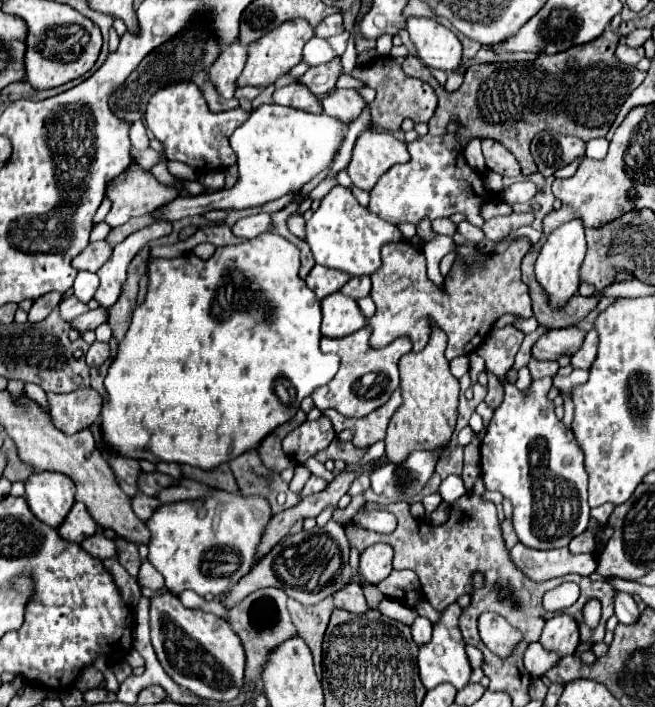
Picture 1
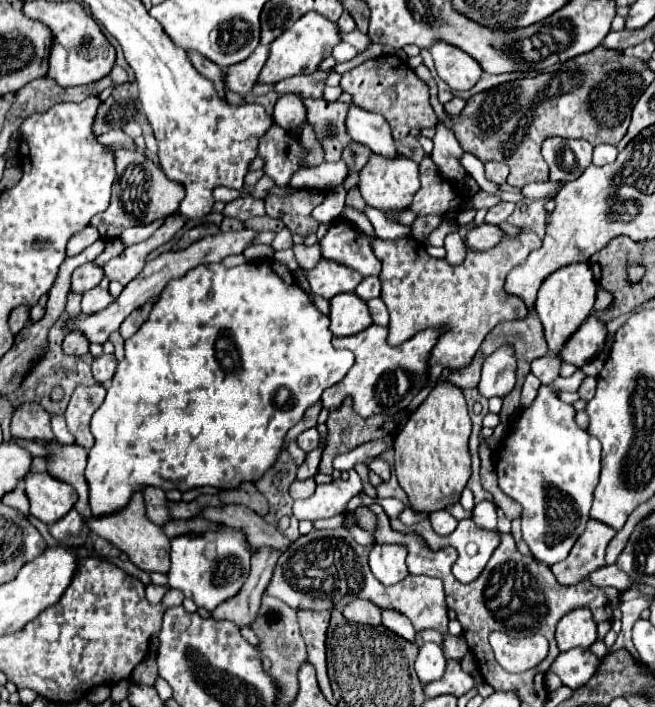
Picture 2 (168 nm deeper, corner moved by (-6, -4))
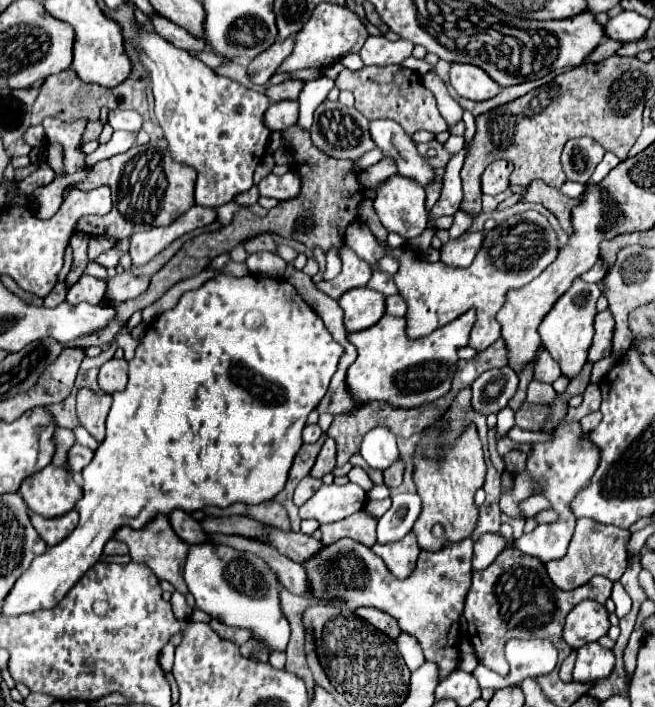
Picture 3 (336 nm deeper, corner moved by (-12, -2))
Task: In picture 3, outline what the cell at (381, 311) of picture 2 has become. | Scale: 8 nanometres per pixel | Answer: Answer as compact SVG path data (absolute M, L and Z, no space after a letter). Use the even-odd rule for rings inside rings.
M392 295L386 299L386 313L390 315L396 315L396 317L404 317L408 311L408 303L404 303L404 297L402 295Z

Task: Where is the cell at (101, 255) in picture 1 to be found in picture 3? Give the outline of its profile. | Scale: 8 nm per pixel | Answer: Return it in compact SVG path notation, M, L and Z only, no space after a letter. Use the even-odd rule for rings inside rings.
M82 275L68 291L68 297L66 301L70 301L72 305L78 305L82 301L86 303L100 303L104 299L104 293L106 293L106 283L96 279L96 277L90 277L90 275Z

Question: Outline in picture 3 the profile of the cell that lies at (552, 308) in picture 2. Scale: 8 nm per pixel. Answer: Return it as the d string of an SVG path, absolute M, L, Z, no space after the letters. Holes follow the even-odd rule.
M580 277L572 283L572 287L558 299L554 309L544 317L540 325L540 339L544 349L552 355L552 359L558 361L562 375L568 379L574 379L584 363L588 361L588 349L592 345L594 337L594 317L598 313L596 301L600 297L600 289L596 283L586 283Z

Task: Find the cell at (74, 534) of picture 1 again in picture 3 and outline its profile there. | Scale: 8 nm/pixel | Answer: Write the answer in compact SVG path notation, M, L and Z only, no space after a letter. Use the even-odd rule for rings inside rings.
M68 511L54 519L44 519L40 515L32 515L30 519L32 519L32 525L38 531L38 535L46 541L48 547L52 547L52 545L60 543L62 539L66 539L74 531L74 527L78 523L78 513Z

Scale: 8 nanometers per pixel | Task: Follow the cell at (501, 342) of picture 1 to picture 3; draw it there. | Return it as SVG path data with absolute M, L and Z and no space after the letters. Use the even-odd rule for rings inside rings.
M510 367L490 369L472 383L472 409L482 415L498 413L518 389L518 375Z

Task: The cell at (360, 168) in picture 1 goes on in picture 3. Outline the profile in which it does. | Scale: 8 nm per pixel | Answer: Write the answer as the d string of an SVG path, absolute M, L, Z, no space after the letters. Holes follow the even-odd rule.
M394 175L386 179L386 183L378 189L378 195L374 199L374 209L388 231L398 233L402 239L408 241L412 237L418 237L428 225L428 211L424 209L424 199L426 199L426 193L418 183L402 175Z

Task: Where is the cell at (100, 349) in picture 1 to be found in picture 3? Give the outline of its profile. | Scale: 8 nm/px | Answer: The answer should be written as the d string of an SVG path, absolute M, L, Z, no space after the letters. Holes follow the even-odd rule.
M110 359L108 363L104 363L100 367L98 383L100 383L100 389L108 395L112 395L116 391L124 391L126 383L128 383L128 363L126 363L126 359Z

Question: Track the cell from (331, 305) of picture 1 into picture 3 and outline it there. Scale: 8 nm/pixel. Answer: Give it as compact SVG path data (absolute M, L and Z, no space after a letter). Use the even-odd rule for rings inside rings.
M358 287L346 291L338 303L344 309L344 325L352 333L364 331L382 319L386 297L370 287Z

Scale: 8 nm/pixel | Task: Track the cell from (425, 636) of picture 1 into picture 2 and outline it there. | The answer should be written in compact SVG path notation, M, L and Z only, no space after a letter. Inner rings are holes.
M424 643L420 647L420 653L418 653L418 659L414 665L422 685L442 677L444 667L446 667L446 657L444 657L442 649L436 643Z

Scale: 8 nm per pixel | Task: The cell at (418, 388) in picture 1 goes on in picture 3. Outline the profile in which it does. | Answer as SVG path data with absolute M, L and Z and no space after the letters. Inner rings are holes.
M470 425L460 439L456 439L454 447L448 451L442 451L440 459L428 461L422 451L428 443L436 439L438 431L432 431L428 437L422 439L422 445L416 451L414 463L414 483L418 487L418 495L422 497L422 513L414 525L414 533L418 537L418 545L422 551L438 551L444 549L450 543L464 541L472 537L472 531L476 529L478 523L478 507L474 503L474 493L484 485L484 475L486 475L486 463L484 463L484 453L482 453L482 443L478 439L476 427ZM440 523L444 527L442 537L432 535L432 527Z

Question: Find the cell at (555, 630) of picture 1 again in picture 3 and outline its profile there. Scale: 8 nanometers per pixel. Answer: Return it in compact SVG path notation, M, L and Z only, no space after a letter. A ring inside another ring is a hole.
M582 601L566 617L564 641L572 649L578 649L584 643L592 643L604 637L608 629L610 629L610 621L606 607L600 605L598 601Z

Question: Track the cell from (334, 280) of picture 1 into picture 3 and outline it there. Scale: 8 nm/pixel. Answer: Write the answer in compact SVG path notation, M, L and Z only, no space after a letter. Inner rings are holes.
M350 247L342 249L342 271L332 281L320 281L316 287L332 299L340 299L342 293L354 287L364 287L372 277L372 267L360 259Z

